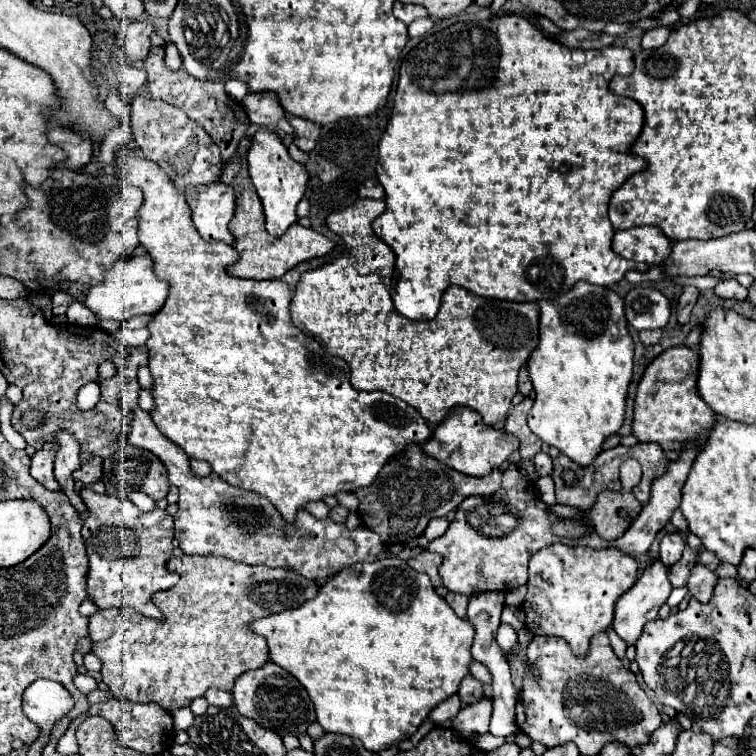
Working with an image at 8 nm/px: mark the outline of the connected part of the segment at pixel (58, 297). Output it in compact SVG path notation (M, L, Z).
M56 292L54 296L52 296L52 314L64 314L66 312L66 308L68 308L68 304L72 302L74 298L68 294L68 292Z

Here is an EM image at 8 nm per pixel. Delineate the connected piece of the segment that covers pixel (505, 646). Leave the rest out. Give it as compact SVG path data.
M500 624L496 640L498 640L500 648L502 648L504 652L508 652L508 650L518 642L518 636L516 636L516 630L514 630L510 624Z

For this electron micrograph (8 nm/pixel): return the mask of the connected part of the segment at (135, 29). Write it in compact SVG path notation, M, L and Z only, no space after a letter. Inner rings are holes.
M132 22L126 30L126 42L124 42L124 54L130 64L144 62L150 50L150 34L152 26L148 22Z

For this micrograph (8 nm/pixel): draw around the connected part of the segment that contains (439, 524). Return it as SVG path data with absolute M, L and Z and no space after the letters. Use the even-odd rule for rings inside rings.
M436 518L436 520L432 520L432 522L428 524L428 528L426 528L426 532L424 532L424 538L426 538L428 542L432 542L432 540L440 538L440 536L446 532L446 528L448 528L448 520L446 520L446 518Z

